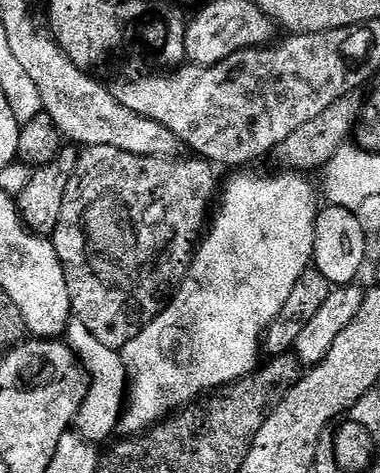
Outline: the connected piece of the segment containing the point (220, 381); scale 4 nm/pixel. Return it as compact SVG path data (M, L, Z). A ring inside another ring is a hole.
M282 174L286 175L242 175L239 179L232 180L227 187L225 184L220 195L220 206L217 208L217 211L219 210L218 216L216 216L216 211L212 219L212 226L209 228L208 234L190 266L190 272L186 275L185 282L178 288L170 302L166 304L166 310L158 316L158 319L152 321L152 325L143 329L140 337L130 341L121 352L121 357L126 362L128 376L128 402L125 404L120 420L120 431L123 436L138 437L151 429L157 428L160 423L191 406L195 401L201 400L207 393L213 393L223 387L230 386L231 383L238 382L239 379L245 379L247 375L253 375L259 366L258 350L260 352L263 350L264 336L269 331L270 326L274 324L274 319L284 309L288 297L292 297L292 291L296 289L302 274L311 270L314 258L314 238L317 235L318 216L320 214L320 206L318 207L318 199L320 203L319 188L317 191L306 180L309 178L305 174Z

